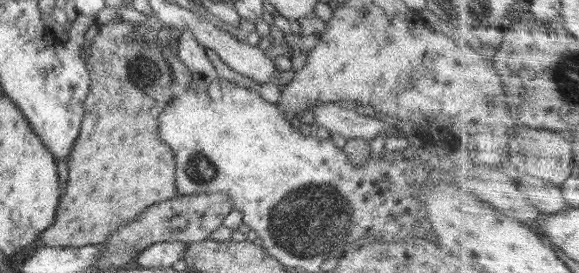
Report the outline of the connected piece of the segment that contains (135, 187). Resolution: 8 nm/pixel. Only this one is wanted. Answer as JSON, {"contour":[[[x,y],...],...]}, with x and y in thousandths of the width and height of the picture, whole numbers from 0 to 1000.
{"contour":[[[206,70],[200,84],[178,92],[161,161],[150,183],[155,216],[149,231],[155,271],[152,355],[145,374],[145,432],[138,491],[121,557],[121,659],[117,689],[105,703],[97,755],[97,806],[66,875],[85,905],[128,905],[173,897],[187,879],[200,835],[231,813],[249,762],[304,725],[304,564],[276,513],[273,425],[283,388],[295,388],[302,359],[297,256],[288,231],[288,176],[268,168],[250,139],[230,139],[233,88]]]}

